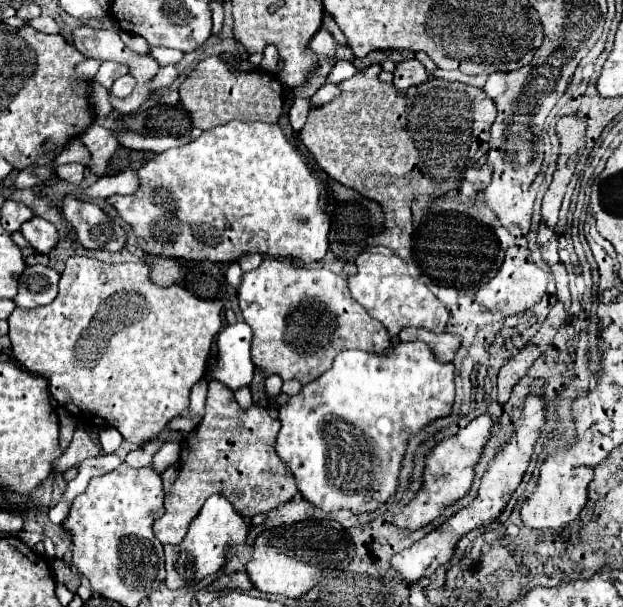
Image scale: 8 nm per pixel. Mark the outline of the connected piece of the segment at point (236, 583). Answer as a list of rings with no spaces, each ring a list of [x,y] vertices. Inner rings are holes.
[[[236,571],[236,573],[230,573],[230,575],[222,575],[216,579],[218,583],[218,589],[252,589],[252,583],[248,581],[248,575],[244,571]]]

